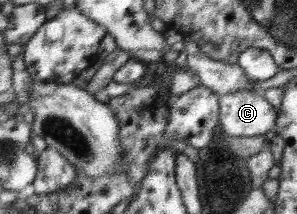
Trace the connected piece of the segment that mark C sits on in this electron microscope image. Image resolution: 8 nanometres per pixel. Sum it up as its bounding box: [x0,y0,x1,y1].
[219,91,279,137]

